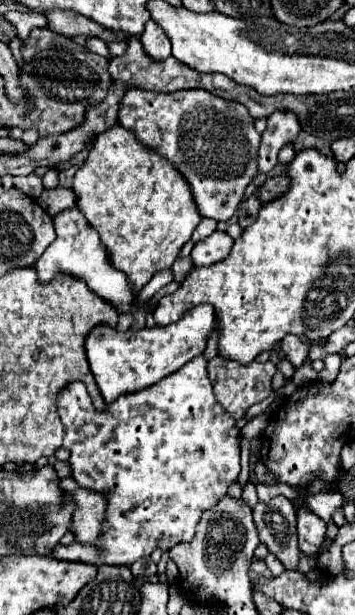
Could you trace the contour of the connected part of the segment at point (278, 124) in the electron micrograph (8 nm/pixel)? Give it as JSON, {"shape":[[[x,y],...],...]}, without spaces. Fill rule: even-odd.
{"shape":[[[277,110],[267,118],[267,128],[261,134],[261,148],[259,148],[259,172],[267,174],[277,164],[277,152],[295,140],[301,126],[293,112]]]}

